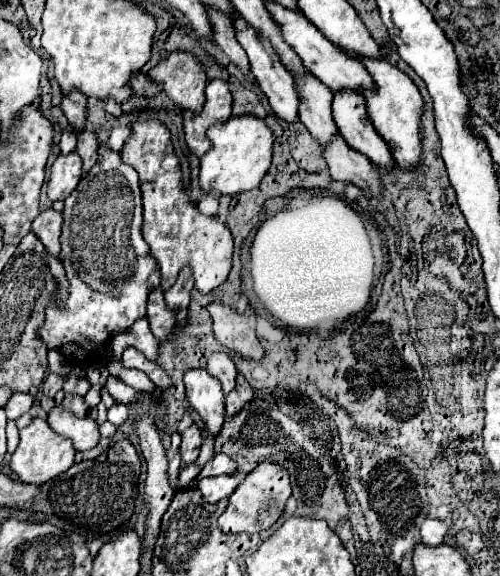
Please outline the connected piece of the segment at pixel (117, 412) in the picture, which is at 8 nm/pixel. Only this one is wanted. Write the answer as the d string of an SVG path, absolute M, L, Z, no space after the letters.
M114 403L110 409L108 409L108 421L114 423L114 425L120 425L128 419L128 405L124 403Z

